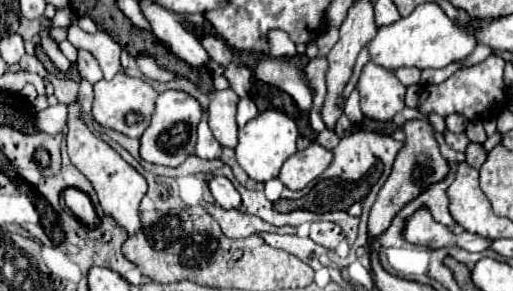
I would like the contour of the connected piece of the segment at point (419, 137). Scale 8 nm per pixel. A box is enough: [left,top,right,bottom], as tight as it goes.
[368,120,450,244]

